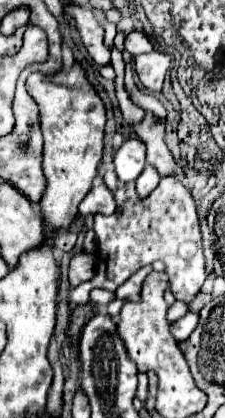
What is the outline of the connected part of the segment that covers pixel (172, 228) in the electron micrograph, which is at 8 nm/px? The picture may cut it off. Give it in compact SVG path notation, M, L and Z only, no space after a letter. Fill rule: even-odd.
M162 177L158 187L144 199L136 193L136 183L130 181L124 187L114 191L116 213L110 217L96 215L94 217L94 233L98 243L98 265L96 273L88 283L82 283L70 291L70 305L86 303L88 293L94 287L116 291L132 273L140 267L150 265L152 261L162 261L166 265L166 273L170 279L170 289L176 299L190 303L194 295L200 291L204 283L204 249L202 249L202 233L200 219L196 213L196 203L192 193L174 177Z

